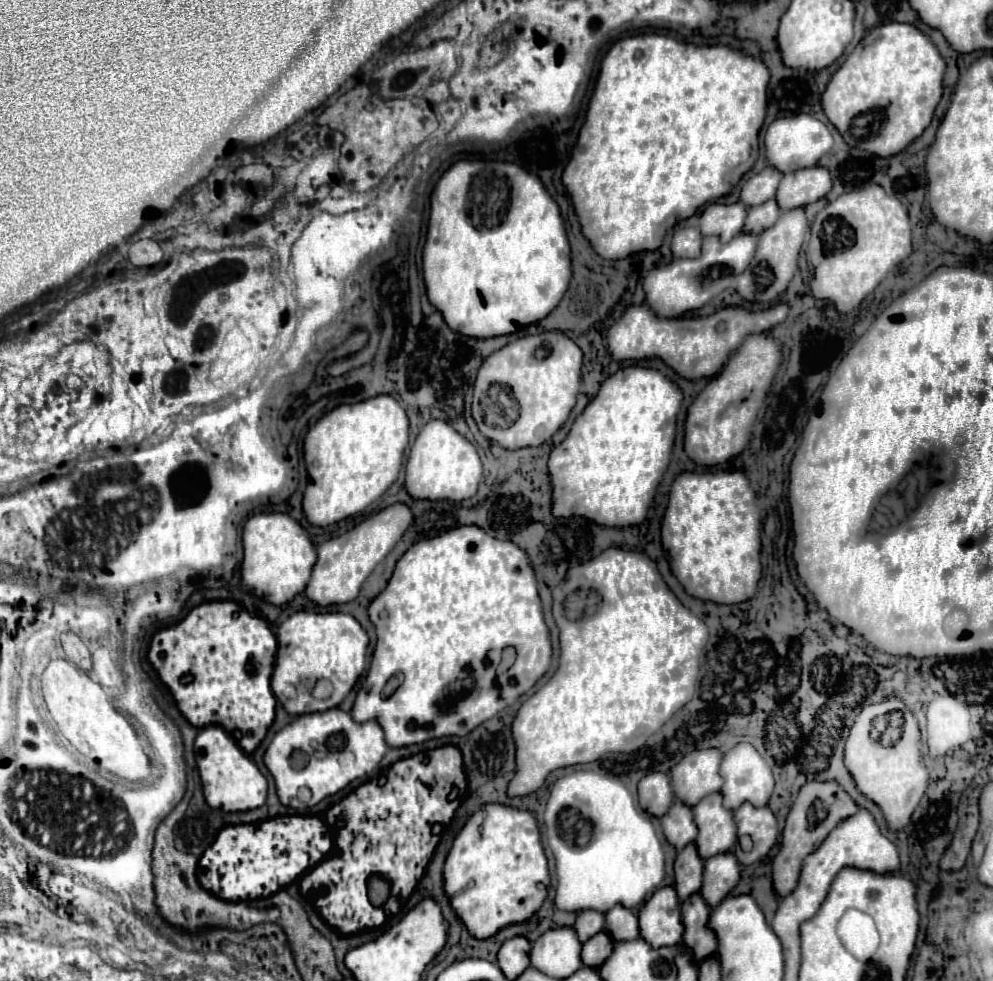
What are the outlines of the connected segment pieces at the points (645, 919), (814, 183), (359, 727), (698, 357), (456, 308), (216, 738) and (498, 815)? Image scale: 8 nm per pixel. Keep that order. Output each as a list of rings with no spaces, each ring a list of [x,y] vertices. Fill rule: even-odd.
[[[673,886],[659,888],[639,912],[641,938],[651,946],[677,946],[685,932],[679,896]]]
[[[803,168],[791,174],[783,174],[775,198],[783,210],[791,210],[823,198],[831,190],[831,186],[833,178],[827,168]]]
[[[331,708],[331,710],[319,712],[319,714],[301,714],[293,722],[289,722],[283,730],[279,730],[275,734],[263,760],[275,778],[279,800],[285,806],[303,810],[303,808],[319,804],[323,798],[327,798],[339,790],[343,790],[355,778],[369,774],[381,762],[381,758],[385,756],[387,750],[389,750],[389,746],[385,744],[383,730],[375,720],[359,724],[353,720],[353,716],[349,712],[343,712],[341,708]]]
[[[639,304],[629,306],[623,316],[609,328],[607,348],[613,360],[641,360],[647,356],[659,356],[679,376],[699,380],[705,376],[715,376],[729,354],[743,342],[743,338],[775,328],[787,318],[787,312],[787,304],[775,304],[759,312],[749,312],[739,306],[727,306],[703,318],[661,318],[647,304]]]
[[[459,160],[439,178],[439,182],[435,184],[433,194],[431,194],[429,230],[427,230],[427,242],[425,242],[425,248],[423,248],[423,278],[425,278],[429,302],[443,314],[443,318],[449,324],[451,330],[461,332],[465,336],[473,336],[473,338],[493,338],[493,336],[513,334],[513,332],[517,332],[517,328],[545,318],[561,302],[561,298],[563,298],[563,294],[569,286],[571,276],[573,276],[571,246],[569,246],[569,240],[567,240],[561,210],[559,210],[557,202],[551,198],[551,194],[545,190],[539,176],[529,174],[527,170],[523,170],[521,166],[517,166],[513,162]]]
[[[207,726],[199,732],[195,740],[195,756],[203,782],[203,796],[209,806],[225,812],[241,812],[263,806],[267,798],[267,778],[221,726]]]
[[[503,804],[481,806],[457,834],[445,860],[443,878],[451,908],[475,938],[489,938],[507,924],[517,924],[531,918],[541,908],[549,886],[547,856],[541,846],[541,832],[535,814],[531,810],[519,810]]]

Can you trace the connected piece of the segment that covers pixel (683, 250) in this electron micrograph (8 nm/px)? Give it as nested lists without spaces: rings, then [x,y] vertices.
[[[679,228],[673,234],[671,252],[675,258],[697,258],[701,250],[701,242],[703,242],[703,234],[699,232],[699,228]]]

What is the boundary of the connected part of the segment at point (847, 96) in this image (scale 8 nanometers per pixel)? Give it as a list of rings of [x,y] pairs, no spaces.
[[[887,22],[867,30],[855,50],[843,62],[843,66],[833,74],[823,92],[821,106],[829,122],[839,130],[849,146],[861,146],[863,150],[887,158],[905,150],[931,124],[931,118],[943,94],[943,74],[945,60],[927,34],[923,34],[913,24]]]

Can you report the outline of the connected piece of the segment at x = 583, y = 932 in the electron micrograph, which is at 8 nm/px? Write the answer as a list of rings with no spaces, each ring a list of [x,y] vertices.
[[[583,910],[577,916],[575,922],[575,930],[581,942],[587,942],[591,936],[595,936],[597,932],[601,932],[605,926],[605,914],[597,912],[597,910]]]

